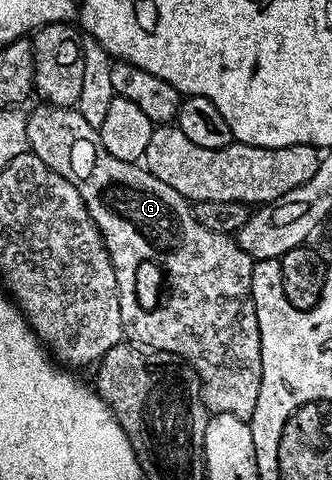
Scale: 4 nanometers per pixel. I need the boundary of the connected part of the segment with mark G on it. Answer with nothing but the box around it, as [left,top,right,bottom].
[27,102,263,422]

